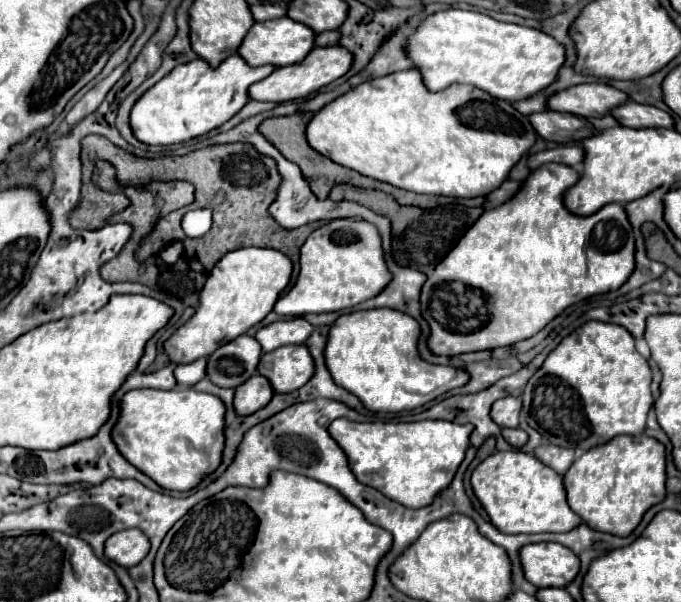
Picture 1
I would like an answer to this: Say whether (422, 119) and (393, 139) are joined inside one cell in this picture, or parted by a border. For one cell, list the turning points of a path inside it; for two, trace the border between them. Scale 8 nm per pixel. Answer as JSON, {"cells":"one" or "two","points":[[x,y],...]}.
{"cells":"one","points":[[404,122]]}

